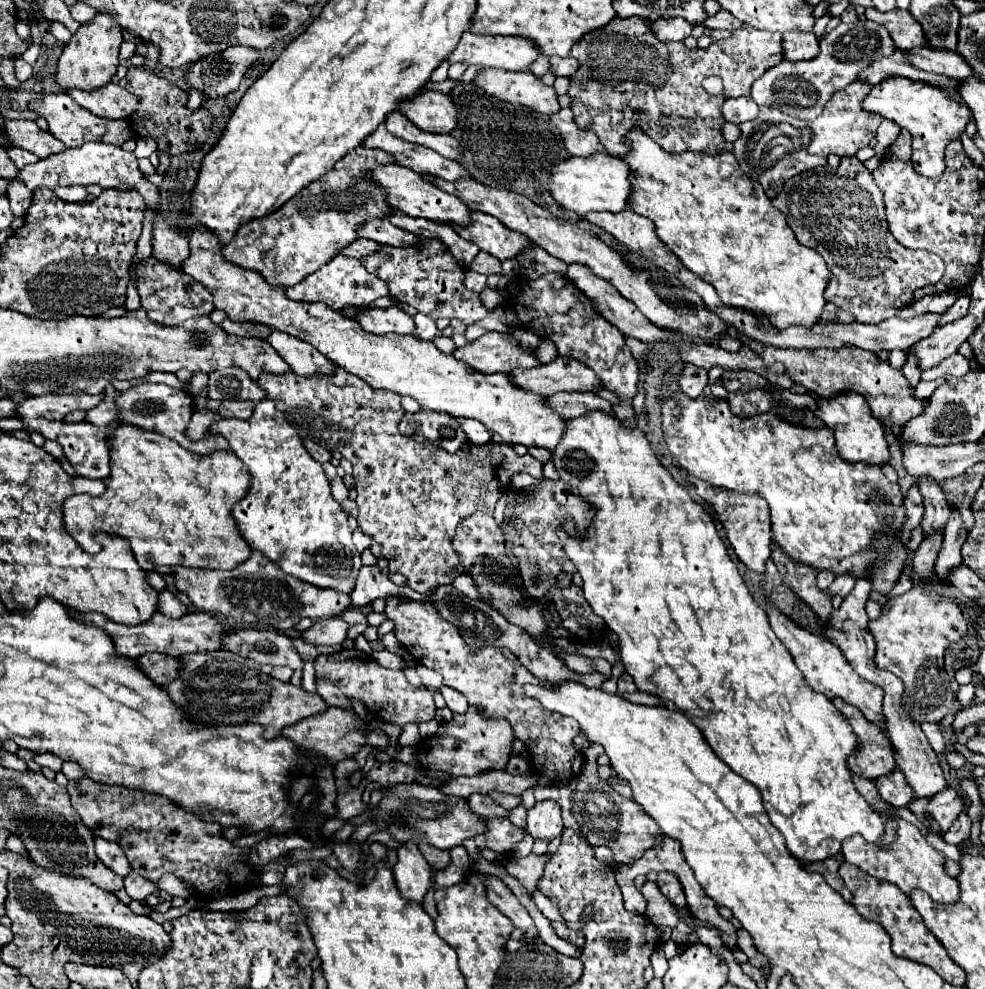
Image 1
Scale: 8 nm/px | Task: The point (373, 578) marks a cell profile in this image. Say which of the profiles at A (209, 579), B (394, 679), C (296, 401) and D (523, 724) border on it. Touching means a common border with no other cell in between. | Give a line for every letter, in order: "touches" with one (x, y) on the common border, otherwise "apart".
A: touches (350, 601)
B: apart
C: touches (417, 591)
D: touches (408, 599)

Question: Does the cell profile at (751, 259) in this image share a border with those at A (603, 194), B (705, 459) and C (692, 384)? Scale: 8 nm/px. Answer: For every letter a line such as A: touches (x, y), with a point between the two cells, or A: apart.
A: touches (630, 179)
B: apart
C: apart

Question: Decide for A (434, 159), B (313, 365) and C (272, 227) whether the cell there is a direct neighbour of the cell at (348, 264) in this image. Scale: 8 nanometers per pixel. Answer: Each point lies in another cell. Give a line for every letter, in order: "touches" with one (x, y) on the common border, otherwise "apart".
A: apart
B: apart
C: touches (313, 272)

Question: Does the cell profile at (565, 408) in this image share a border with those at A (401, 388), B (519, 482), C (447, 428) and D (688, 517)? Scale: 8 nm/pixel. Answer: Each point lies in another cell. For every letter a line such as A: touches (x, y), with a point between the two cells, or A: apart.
A: touches (554, 410)
B: apart
C: apart
D: touches (592, 412)

